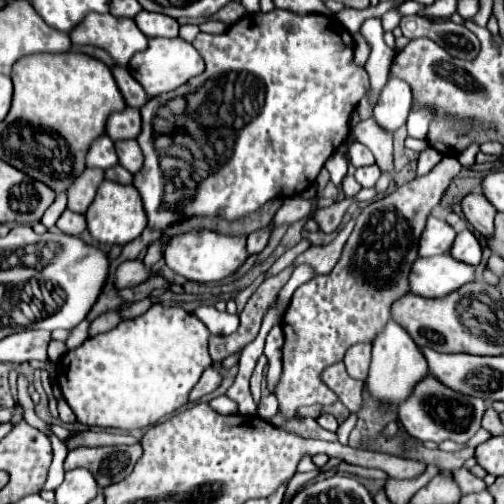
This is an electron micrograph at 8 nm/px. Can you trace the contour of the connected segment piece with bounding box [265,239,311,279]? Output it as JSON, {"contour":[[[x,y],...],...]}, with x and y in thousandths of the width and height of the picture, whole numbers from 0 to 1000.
{"contour":[[[599,474],[593,484],[569,496],[530,538],[526,554],[550,546],[567,530],[575,528],[579,518],[595,504],[607,498],[617,484],[609,474]]]}

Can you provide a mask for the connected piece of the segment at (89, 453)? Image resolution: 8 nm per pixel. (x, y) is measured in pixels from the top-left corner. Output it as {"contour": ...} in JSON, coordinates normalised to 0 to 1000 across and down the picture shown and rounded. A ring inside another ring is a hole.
{"contour":[[[234,883],[234,887],[155,887],[147,895],[135,895],[127,931],[151,931],[171,927],[190,958],[206,970],[222,958],[234,958],[250,950],[274,911],[282,907],[282,883]]]}

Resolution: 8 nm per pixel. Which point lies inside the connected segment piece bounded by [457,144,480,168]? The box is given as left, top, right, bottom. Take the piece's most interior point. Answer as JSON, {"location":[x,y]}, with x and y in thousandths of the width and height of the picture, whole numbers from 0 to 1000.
{"location":[927,313]}

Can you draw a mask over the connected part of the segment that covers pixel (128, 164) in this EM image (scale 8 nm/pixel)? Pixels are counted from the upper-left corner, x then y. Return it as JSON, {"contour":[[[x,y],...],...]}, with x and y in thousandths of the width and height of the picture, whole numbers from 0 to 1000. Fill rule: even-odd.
{"contour":[[[254,276],[254,280],[242,280],[242,284],[230,284],[230,292],[234,292],[238,327],[246,335],[254,335],[262,347],[274,343],[282,335],[282,323],[286,323],[286,312],[282,312],[282,300],[278,300],[274,284]]]}

